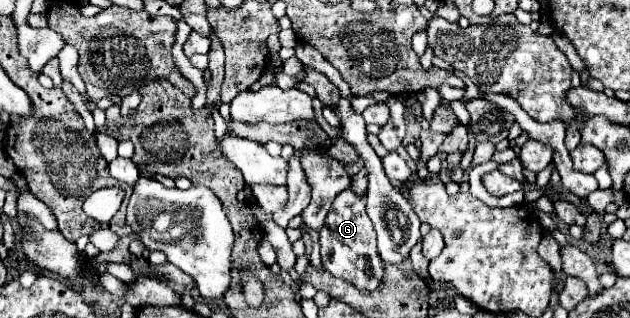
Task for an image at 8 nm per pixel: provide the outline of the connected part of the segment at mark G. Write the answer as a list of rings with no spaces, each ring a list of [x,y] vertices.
[[[353,191],[339,193],[333,201],[333,209],[325,219],[325,227],[319,231],[319,236],[321,259],[329,273],[365,291],[373,291],[381,283],[383,261],[377,253],[375,231],[371,219],[365,213],[363,197],[357,197]]]

